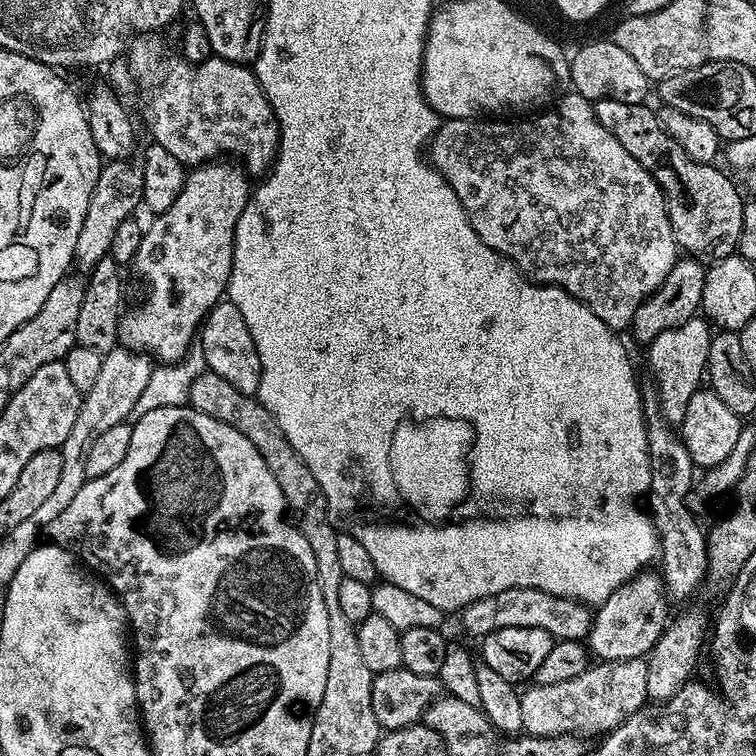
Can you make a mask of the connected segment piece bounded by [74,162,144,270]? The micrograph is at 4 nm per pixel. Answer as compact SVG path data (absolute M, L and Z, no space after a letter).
M132 162L105 163L90 194L90 206L86 206L86 222L82 222L82 230L78 233L78 246L74 246L75 263L81 264L84 270L91 270L101 258L109 255L110 242L114 242L119 224L134 215L143 198L142 178L137 165L132 165Z

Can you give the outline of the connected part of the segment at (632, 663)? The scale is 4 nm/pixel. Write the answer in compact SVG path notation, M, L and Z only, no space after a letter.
M644 658L596 662L578 674L578 678L569 678L567 682L533 683L528 686L532 688L520 692L524 732L530 736L547 737L579 734L584 738L612 732L649 703L647 669L648 661Z

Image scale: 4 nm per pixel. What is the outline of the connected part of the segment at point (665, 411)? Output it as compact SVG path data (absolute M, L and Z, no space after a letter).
M694 318L690 322L682 322L682 326L678 326L674 330L662 330L662 334L658 334L658 338L654 338L652 343L647 345L648 364L656 371L654 387L660 395L660 409L664 419L673 426L678 426L682 422L682 418L686 418L686 406L690 403L690 398L695 392L700 391L705 383L708 366L707 355L710 353L713 335L713 329L707 319Z

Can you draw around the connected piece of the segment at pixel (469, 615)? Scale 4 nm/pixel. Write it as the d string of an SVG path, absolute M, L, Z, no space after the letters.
M533 588L498 590L498 594L478 598L474 603L466 605L459 616L465 630L476 636L475 638L486 637L494 630L506 630L506 626L534 626L538 630L546 630L557 641L583 641L588 635L593 619L589 605Z

